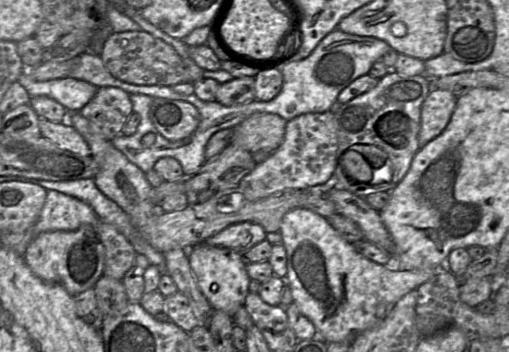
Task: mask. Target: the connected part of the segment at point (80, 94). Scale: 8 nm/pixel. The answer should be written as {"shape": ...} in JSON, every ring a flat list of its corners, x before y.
{"shape":[[25,66,18,82,30,97,47,96,66,109,78,112,90,102,98,90,95,85,72,77,39,82,31,77,30,69]]}

